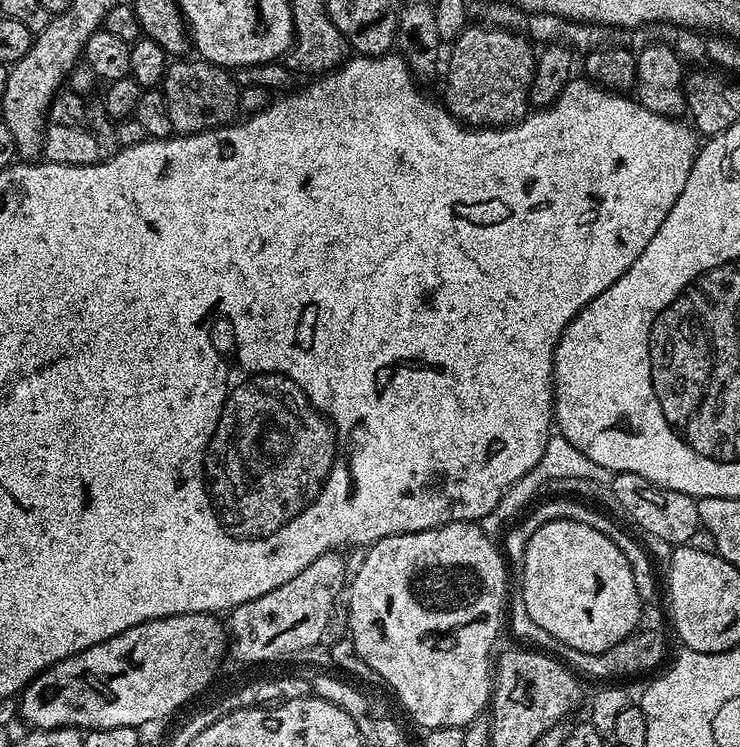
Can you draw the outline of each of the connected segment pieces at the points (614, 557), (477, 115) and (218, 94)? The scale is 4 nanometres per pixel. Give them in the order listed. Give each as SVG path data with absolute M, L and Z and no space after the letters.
M551 520L546 522L538 530L534 530L534 534L528 537L528 542L524 546L522 565L524 577L519 577L518 582L522 586L522 602L526 602L526 614L530 614L530 618L534 618L534 622L538 622L538 626L542 626L542 630L546 630L546 634L554 634L554 638L566 642L566 646L574 646L574 650L582 650L590 654L610 650L615 644L622 642L629 636L642 620L640 617L642 601L635 590L634 575L630 574L631 565L632 562L626 560L626 555L622 554L622 550L618 550L618 546L614 546L614 542L610 542L610 538L606 538L606 534L586 526L580 520Z
M465 27L458 39L451 41L452 53L446 56L448 85L442 100L457 120L469 126L514 124L525 115L530 104L529 88L537 59L533 45L527 35L516 33L519 31L491 27Z
M173 59L164 71L162 91L173 133L203 132L205 128L222 128L233 123L241 115L241 88L237 86L233 73L208 60L188 59Z

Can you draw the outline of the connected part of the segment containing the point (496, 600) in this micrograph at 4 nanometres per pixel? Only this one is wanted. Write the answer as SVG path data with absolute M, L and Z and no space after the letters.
M455 520L452 524L444 524L441 528L427 528L426 530L422 530L421 532L411 532L410 534L401 534L400 536L387 536L386 538L382 538L378 543L371 545L367 549L368 552L364 556L364 561L360 564L360 569L355 569L354 575L350 580L350 587L346 592L346 600L348 596L348 632L352 639L355 640L357 644L359 644L360 652L367 656L367 659L372 662L372 664L376 665L376 668L379 668L380 672L383 672L384 676L388 678L388 680L392 681L392 684L396 685L396 688L400 690L400 694L404 697L404 700L407 700L408 707L411 708L412 712L416 714L416 717L419 717L419 720L423 720L424 724L432 724L435 728L462 728L465 729L469 724L472 723L473 720L477 719L481 715L480 712L489 707L490 701L492 699L492 686L494 683L494 672L493 672L493 664L494 664L494 652L492 656L492 647L496 644L496 635L500 632L500 615L505 615L506 612L506 593L510 588L510 579L508 580L508 576L504 573L504 568L506 569L506 560L502 555L501 549L498 547L496 549L497 541L493 539L493 537L487 536L484 533L483 527L479 523L476 522L465 522L463 520Z

